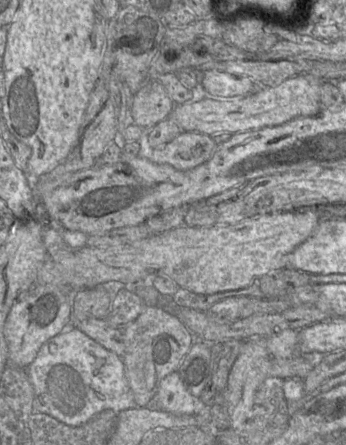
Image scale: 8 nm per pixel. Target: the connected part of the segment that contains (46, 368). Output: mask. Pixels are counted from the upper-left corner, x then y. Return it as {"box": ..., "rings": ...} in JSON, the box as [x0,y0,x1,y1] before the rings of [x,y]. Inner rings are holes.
{"box":[27,324,137,426],"rings":[[[71,324],[42,345],[36,358],[28,366],[27,373],[34,388],[34,412],[50,415],[68,426],[83,425],[104,410],[110,409],[118,413],[137,407],[125,375],[123,357],[107,350]]]}

